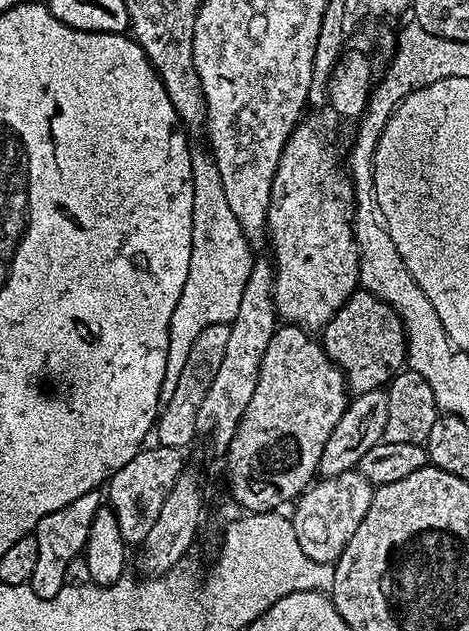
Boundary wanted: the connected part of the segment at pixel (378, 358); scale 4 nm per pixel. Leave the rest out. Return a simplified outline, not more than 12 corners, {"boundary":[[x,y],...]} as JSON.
{"boundary":[[373,293],[325,325],[326,355],[353,395],[407,365],[405,324]]}

